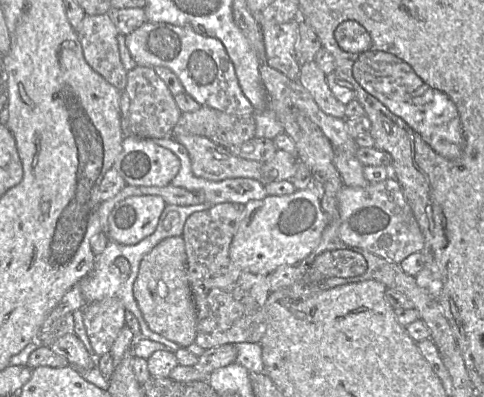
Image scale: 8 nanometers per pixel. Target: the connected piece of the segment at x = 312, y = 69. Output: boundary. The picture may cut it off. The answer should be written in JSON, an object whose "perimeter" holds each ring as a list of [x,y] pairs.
{"perimeter":[[[314,60],[301,65],[297,81],[309,91],[323,112],[337,118],[346,118],[345,105],[333,95],[326,74]]]}

